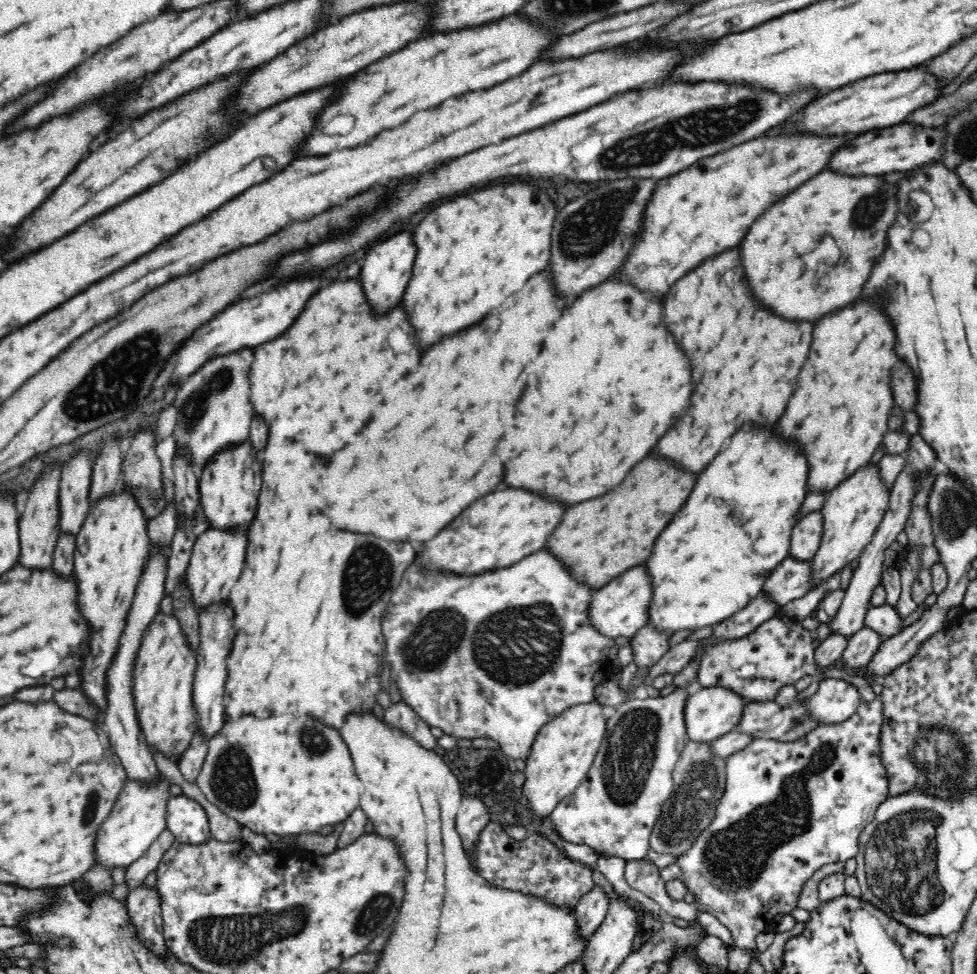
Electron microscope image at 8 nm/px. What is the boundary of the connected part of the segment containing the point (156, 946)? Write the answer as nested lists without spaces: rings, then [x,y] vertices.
[[[142,884],[129,890],[126,907],[137,939],[157,956],[164,956],[168,948],[163,937],[161,902],[157,889],[148,889]]]

